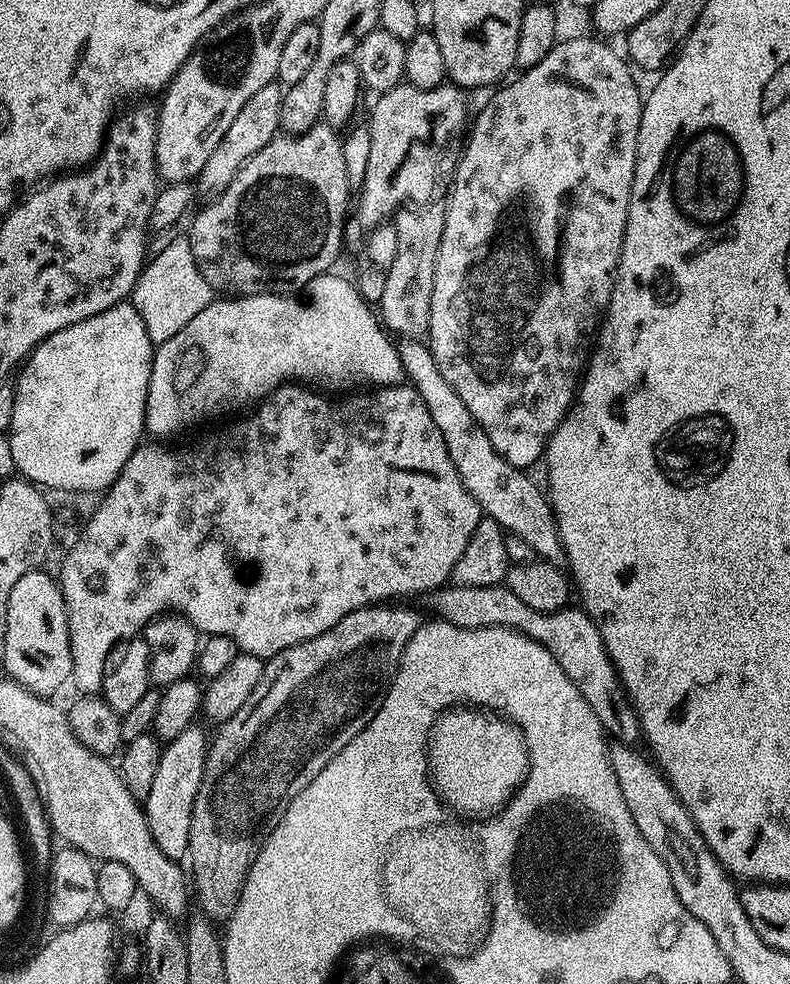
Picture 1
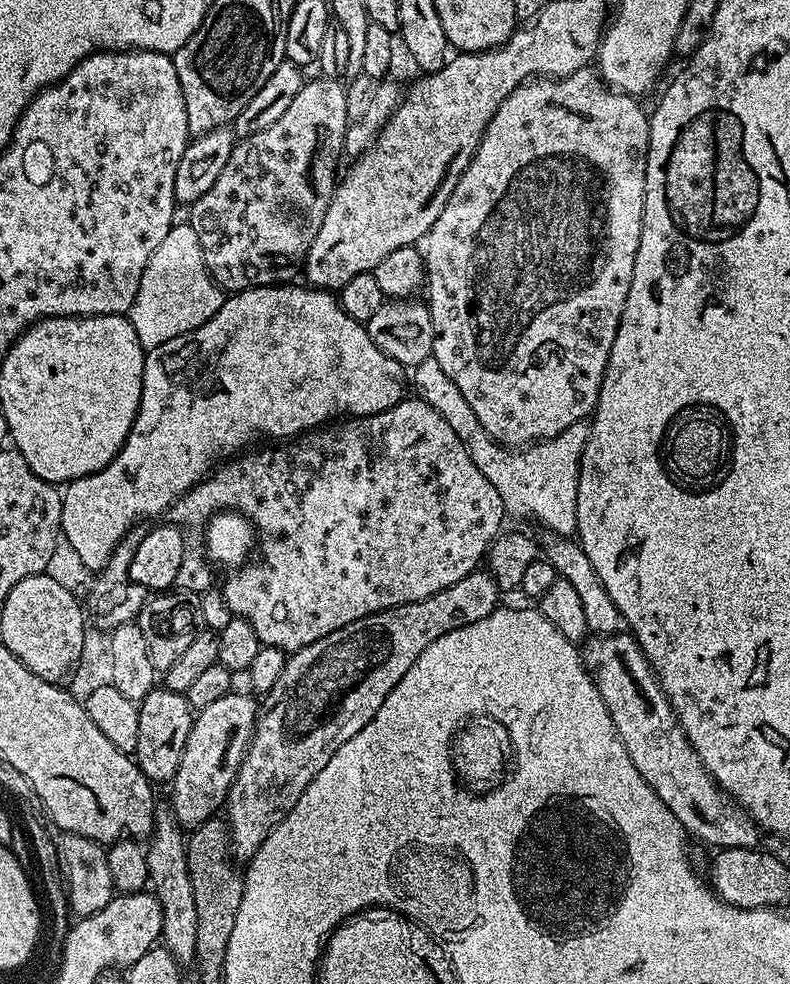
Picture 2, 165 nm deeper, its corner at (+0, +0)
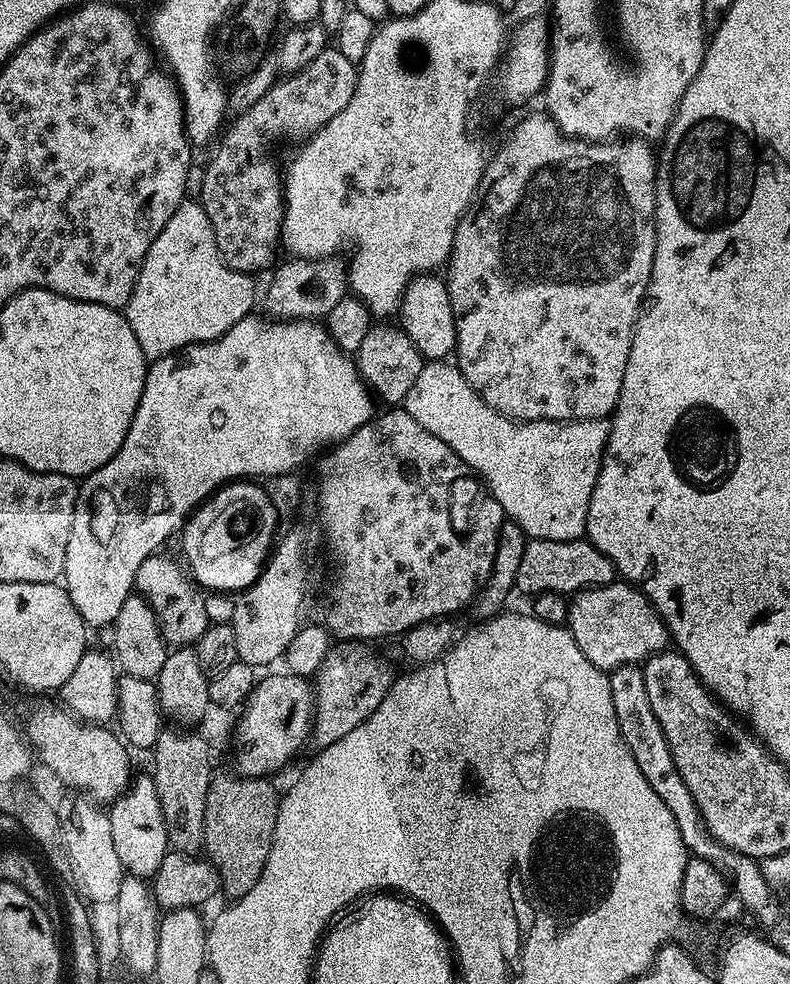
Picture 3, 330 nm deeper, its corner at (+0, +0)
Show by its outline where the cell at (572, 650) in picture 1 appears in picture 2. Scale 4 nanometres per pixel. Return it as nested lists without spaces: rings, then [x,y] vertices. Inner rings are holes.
[[[627,631],[616,636],[589,635],[582,644],[584,668],[598,686],[598,694],[602,694],[602,702],[606,702],[606,710],[610,710],[610,718],[614,722],[614,730],[618,730],[618,738],[622,738],[622,746],[626,746],[626,754],[630,754],[630,762],[634,762],[638,774],[646,778],[650,790],[658,794],[658,798],[678,818],[689,837],[701,840],[704,844],[713,844],[713,849],[721,848],[756,848],[759,845],[761,829],[756,827],[751,816],[729,798],[717,786],[711,774],[702,766],[694,746],[686,738],[682,726],[676,721],[676,712],[668,695],[662,690],[660,680],[653,672],[650,662],[644,657],[640,643]]]

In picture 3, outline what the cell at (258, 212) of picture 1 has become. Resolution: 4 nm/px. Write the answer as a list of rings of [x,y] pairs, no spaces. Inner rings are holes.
[[[326,50],[314,58],[297,72],[285,75],[277,79],[254,106],[239,113],[232,125],[227,125],[226,131],[219,137],[215,145],[216,153],[212,161],[207,161],[205,170],[205,182],[198,203],[206,210],[206,218],[210,218],[210,226],[214,226],[214,238],[218,242],[218,250],[222,258],[230,267],[239,272],[257,274],[272,259],[280,248],[280,227],[284,217],[284,190],[282,187],[282,172],[274,161],[268,157],[268,140],[276,140],[279,136],[300,136],[307,138],[321,128],[334,114],[346,110],[346,102],[354,98],[356,89],[357,65],[350,58],[346,58],[341,52]]]

